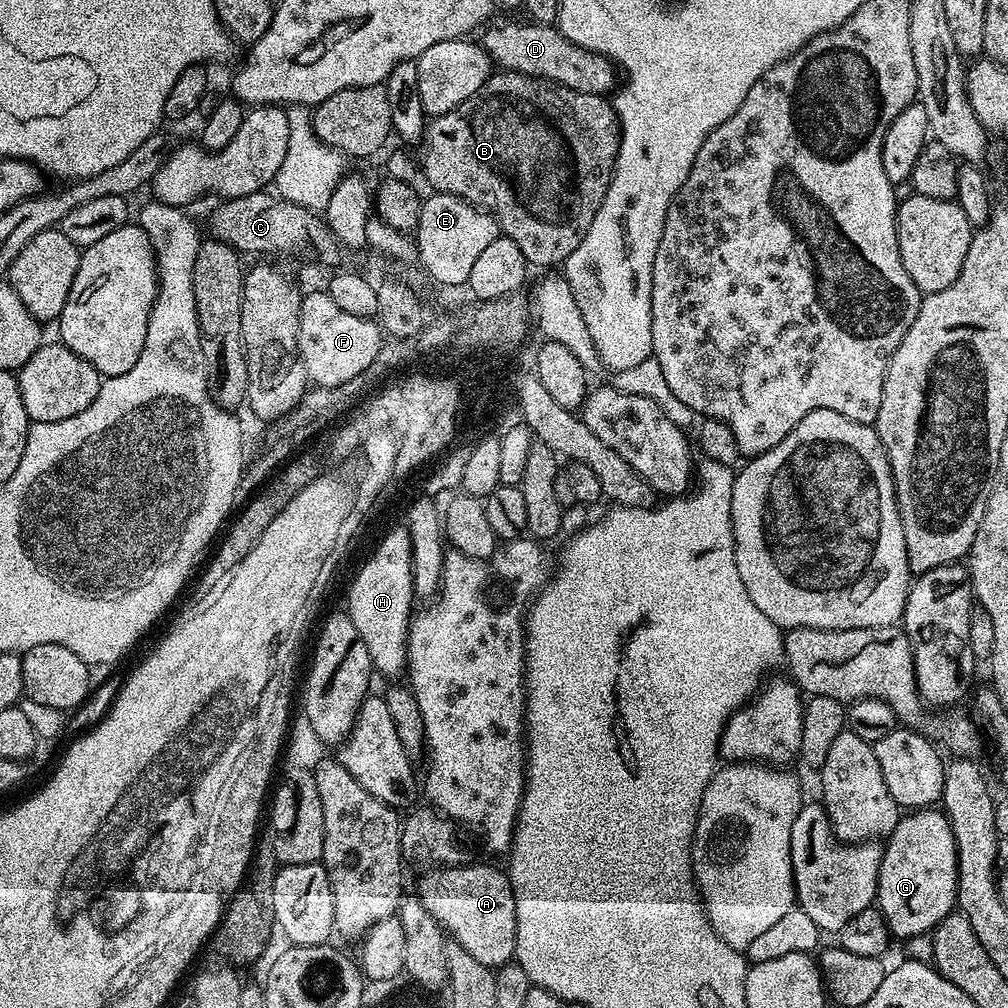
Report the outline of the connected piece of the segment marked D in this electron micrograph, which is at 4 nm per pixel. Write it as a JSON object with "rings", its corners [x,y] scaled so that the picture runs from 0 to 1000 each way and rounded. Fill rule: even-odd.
{"rings":[[[488,22],[479,29],[478,47],[484,52],[489,64],[506,71],[546,79],[549,83],[567,87],[573,91],[603,93],[612,86],[612,64],[591,52],[567,44],[556,33],[555,27],[547,24],[492,24]]]}

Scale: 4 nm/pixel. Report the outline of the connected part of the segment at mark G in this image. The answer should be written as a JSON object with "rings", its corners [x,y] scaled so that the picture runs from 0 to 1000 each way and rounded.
{"rings":[[[922,800],[902,805],[894,809],[889,821],[879,830],[873,846],[871,879],[869,880],[868,900],[872,901],[881,916],[881,924],[886,930],[916,929],[924,926],[930,917],[949,900],[948,872],[950,871],[950,853],[948,851],[948,832],[940,811],[936,805]]]}

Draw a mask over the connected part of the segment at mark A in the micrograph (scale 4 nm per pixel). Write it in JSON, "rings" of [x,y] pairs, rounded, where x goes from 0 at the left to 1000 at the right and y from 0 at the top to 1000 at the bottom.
{"rings":[[[468,857],[465,861],[433,861],[417,873],[415,888],[419,899],[436,915],[438,921],[451,936],[458,938],[478,958],[489,962],[505,955],[512,946],[512,896],[503,864],[487,861],[484,857]]]}

